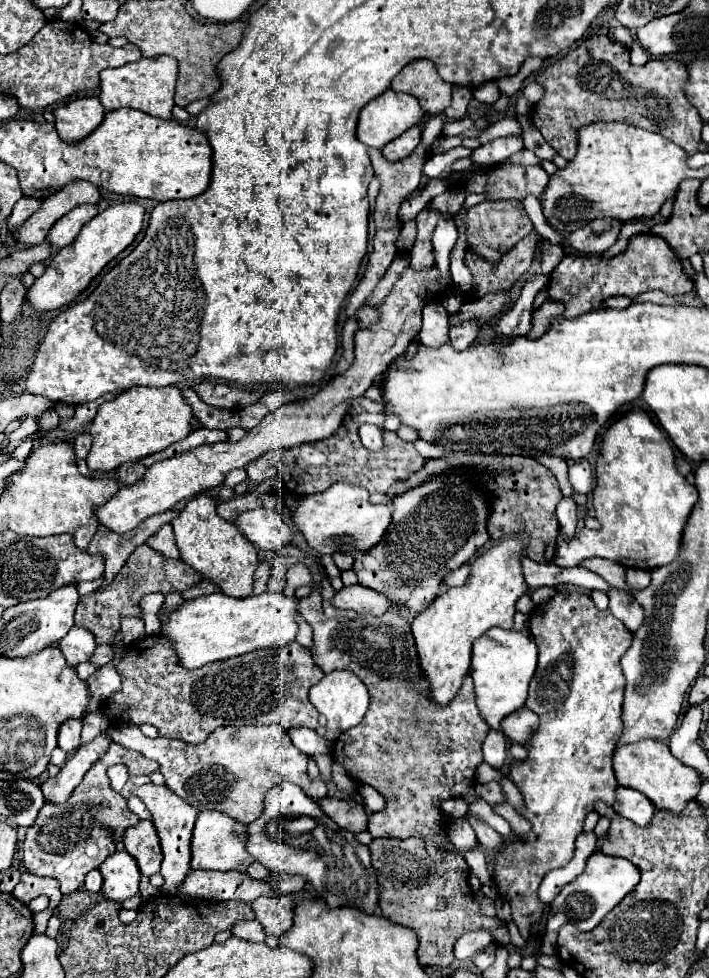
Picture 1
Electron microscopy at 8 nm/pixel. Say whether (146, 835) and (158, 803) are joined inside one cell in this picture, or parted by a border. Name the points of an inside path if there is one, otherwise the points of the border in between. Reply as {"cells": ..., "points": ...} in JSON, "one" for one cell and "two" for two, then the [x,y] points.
{"cells":"two","points":[[152,820],[152,822],[155,824],[155,829],[157,830],[157,835],[159,836],[161,842],[161,849],[163,854],[160,873]]}

